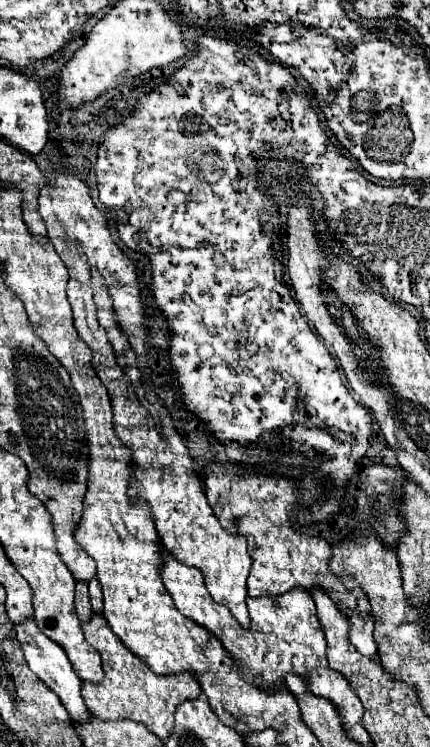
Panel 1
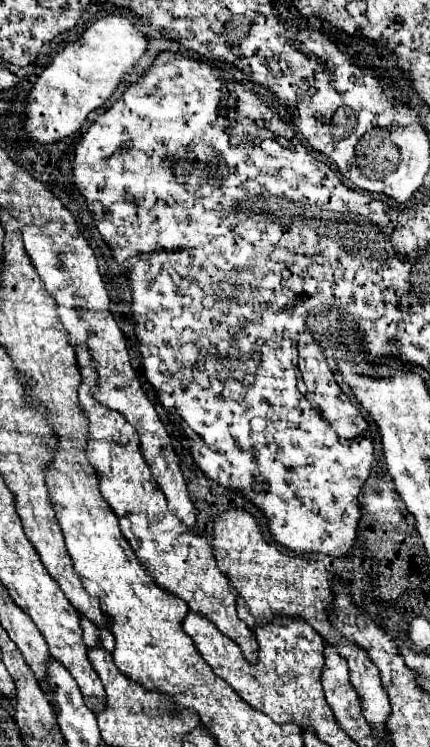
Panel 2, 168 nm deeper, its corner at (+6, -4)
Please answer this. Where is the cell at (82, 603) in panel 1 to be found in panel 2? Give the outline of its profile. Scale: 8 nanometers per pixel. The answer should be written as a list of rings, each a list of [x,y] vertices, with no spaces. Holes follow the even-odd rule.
[[[82,616],[82,630],[84,630],[84,642],[86,642],[88,648],[100,646],[100,630],[98,630],[98,626],[94,626],[84,616]]]

